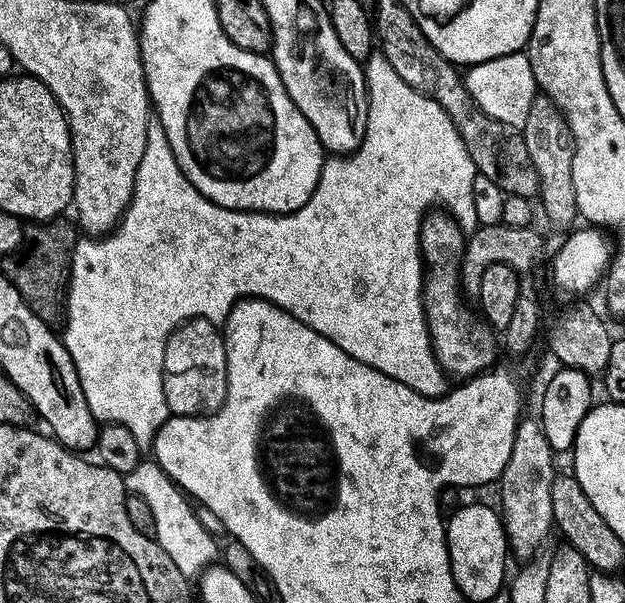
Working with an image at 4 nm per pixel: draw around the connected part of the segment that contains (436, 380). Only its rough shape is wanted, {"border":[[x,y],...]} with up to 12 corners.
{"border":[[381,53],[366,136],[291,215],[229,211],[151,122],[64,342],[143,455],[168,341],[266,299],[447,394],[422,224],[478,167]]}

